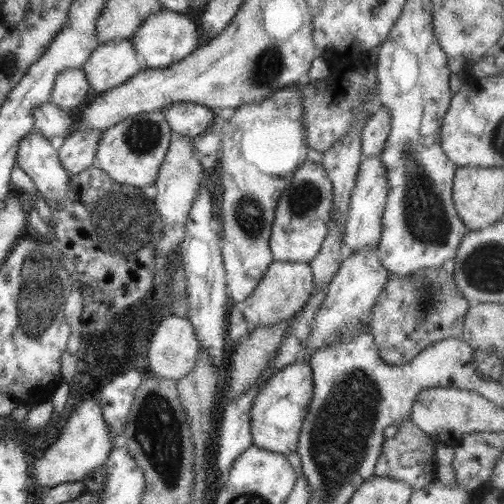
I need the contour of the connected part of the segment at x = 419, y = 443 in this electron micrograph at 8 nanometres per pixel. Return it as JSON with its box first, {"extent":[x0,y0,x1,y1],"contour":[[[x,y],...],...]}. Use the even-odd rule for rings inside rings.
{"extent":[375,422,438,492],"contour":[[[407,422],[398,427],[393,438],[384,439],[381,456],[376,462],[375,475],[406,482],[414,492],[438,480],[437,469],[437,456],[427,434],[414,423]]]}

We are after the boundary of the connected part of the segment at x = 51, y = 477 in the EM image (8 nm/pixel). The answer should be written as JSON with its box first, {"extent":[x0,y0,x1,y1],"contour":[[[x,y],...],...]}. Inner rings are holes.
{"extent":[31,398,116,488],"contour":[[[94,398],[94,400],[82,402],[76,408],[76,412],[72,412],[56,442],[48,446],[44,455],[34,461],[34,470],[31,473],[34,476],[36,487],[52,488],[58,484],[82,481],[107,462],[116,443],[114,443],[108,422],[104,420],[97,400],[98,398]]]}

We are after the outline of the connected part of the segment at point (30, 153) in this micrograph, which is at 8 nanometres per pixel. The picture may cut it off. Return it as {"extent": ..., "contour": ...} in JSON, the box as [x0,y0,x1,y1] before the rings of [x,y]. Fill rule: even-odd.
{"extent":[15,132,71,205],"contour":[[[38,132],[30,133],[18,145],[15,162],[34,182],[38,195],[53,205],[69,193],[71,176],[60,162],[58,151]]]}

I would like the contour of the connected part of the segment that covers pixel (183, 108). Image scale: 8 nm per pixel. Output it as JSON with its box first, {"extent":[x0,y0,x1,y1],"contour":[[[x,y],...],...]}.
{"extent":[161,104,214,137],"contour":[[[172,104],[161,112],[174,135],[195,137],[207,131],[214,122],[214,110],[198,104]]]}

